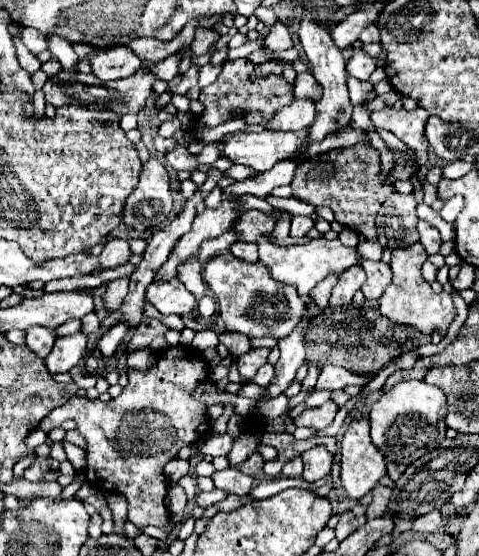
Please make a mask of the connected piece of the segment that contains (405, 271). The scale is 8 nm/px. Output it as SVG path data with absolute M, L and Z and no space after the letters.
M412 243L406 247L398 247L392 251L392 283L386 287L384 295L378 299L378 309L382 315L386 315L390 321L396 323L404 323L410 327L416 327L422 333L434 333L440 331L442 335L446 333L448 325L454 321L456 317L456 309L452 303L450 295L438 295L432 291L430 283L422 277L420 267L422 263L428 259L426 251L422 249L422 243Z

